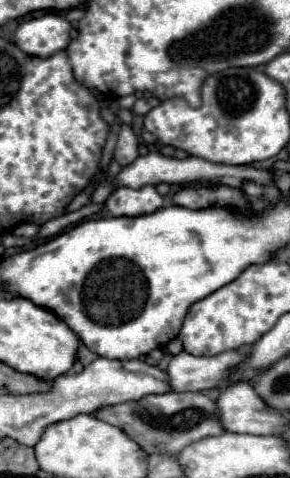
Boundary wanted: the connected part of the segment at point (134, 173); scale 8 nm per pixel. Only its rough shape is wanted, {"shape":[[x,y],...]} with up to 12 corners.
{"shape":[[162,153],[138,157],[114,177],[116,187],[244,181],[272,185],[266,169],[184,161]]}

